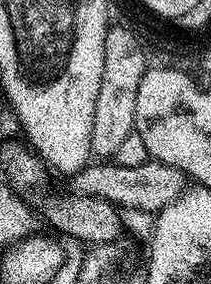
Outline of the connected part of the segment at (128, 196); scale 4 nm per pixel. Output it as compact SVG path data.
M95 161L90 165L80 166L70 179L71 195L104 199L114 203L119 209L128 207L131 211L152 211L152 213L161 212L189 187L187 175L178 168L154 161L148 161L145 165L136 165L134 169L125 169L114 161Z

